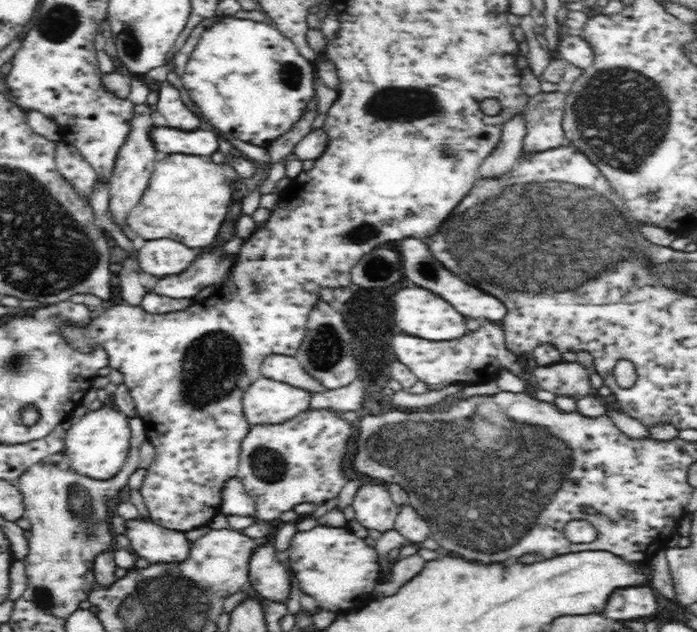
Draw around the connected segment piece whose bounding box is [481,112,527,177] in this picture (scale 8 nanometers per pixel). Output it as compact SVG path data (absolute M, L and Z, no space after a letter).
M525 112L517 113L504 122L500 142L492 154L484 160L481 176L497 176L514 167L518 156L525 150L524 139L527 133L527 118Z

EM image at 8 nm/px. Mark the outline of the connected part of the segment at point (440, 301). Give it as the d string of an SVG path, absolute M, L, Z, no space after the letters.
M402 288L398 294L394 294L394 306L396 306L396 326L410 334L410 336L420 336L424 340L456 340L462 336L469 335L466 330L466 320L464 316L460 316L460 312L456 312L456 308L452 308L444 298L432 296L434 292L426 290L426 288Z

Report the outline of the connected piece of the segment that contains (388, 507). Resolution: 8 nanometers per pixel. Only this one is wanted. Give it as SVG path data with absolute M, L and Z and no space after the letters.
M384 482L360 485L353 499L353 507L362 526L380 532L395 526L400 510L400 505L393 501L391 492Z

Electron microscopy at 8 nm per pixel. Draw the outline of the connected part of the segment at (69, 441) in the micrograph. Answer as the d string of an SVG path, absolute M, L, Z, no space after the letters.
M109 403L101 409L86 413L77 423L72 424L67 432L63 453L64 457L68 459L69 470L80 475L80 478L90 479L92 482L104 482L116 476L126 462L131 445L131 430L128 427L127 419L124 414Z

